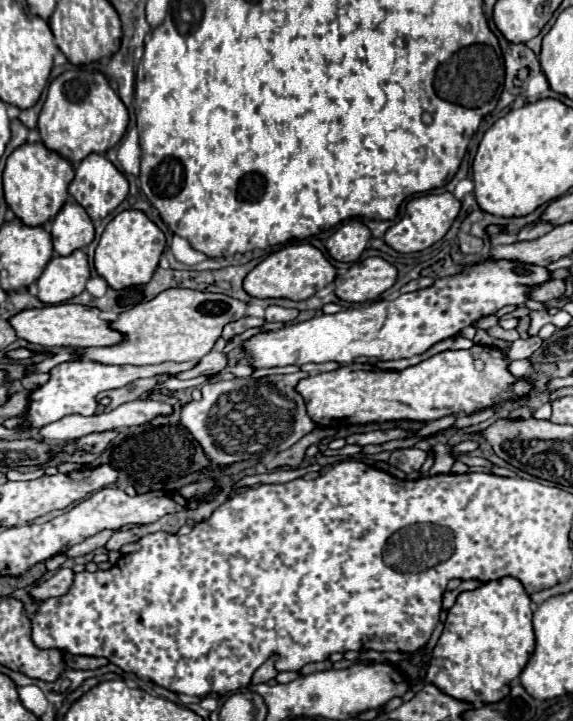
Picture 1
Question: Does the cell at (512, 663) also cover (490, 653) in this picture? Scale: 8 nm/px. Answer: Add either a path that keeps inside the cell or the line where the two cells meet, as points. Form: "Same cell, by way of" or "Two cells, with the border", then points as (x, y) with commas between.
Same cell, by way of (501, 660)

